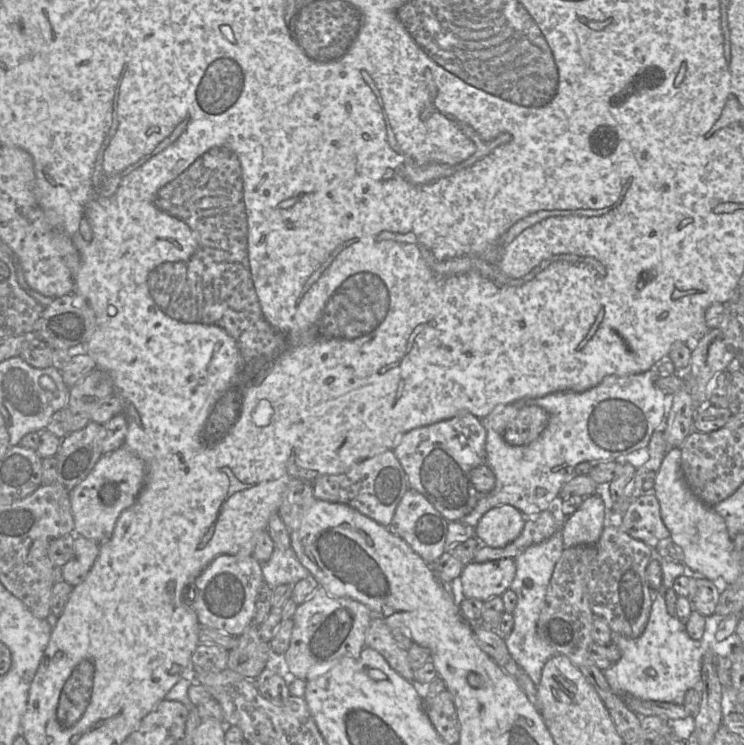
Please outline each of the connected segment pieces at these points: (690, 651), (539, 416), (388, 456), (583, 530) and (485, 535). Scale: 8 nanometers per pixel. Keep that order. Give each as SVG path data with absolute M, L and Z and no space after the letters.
M657 558L662 569L662 585L654 594L645 630L635 639L612 633L611 643L619 648L621 657L603 671L603 675L617 695L630 694L642 700L683 705L685 693L701 680L702 659L707 647L702 640L691 639L685 625L667 612L664 594L673 587L676 578L686 573L687 568L681 562Z
M536 405L522 407L504 431L504 440L511 445L527 445L536 440L548 424L547 412Z
M385 450L368 457L341 474L324 475L313 483L313 496L318 500L346 504L361 514L389 527L396 507L409 489L407 476L393 450Z
M597 494L583 497L579 508L567 516L563 523L563 544L565 548L596 545L604 526L606 526L606 508L603 499Z
M503 504L488 510L475 526L475 537L481 545L503 548L522 532L525 521L512 505Z

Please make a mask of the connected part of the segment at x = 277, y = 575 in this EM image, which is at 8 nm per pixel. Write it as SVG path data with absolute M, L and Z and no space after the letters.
M291 547L286 550L274 548L270 559L261 565L264 582L273 589L283 584L296 584L300 580L311 575L310 572L300 563Z

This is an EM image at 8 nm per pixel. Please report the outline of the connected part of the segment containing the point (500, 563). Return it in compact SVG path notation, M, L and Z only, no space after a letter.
M501 558L483 563L471 561L460 575L465 598L483 602L501 596L510 588L516 575L515 559Z

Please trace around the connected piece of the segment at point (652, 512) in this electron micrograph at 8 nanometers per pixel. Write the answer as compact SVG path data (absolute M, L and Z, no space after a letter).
M654 493L639 496L622 516L619 528L634 539L654 549L670 533L663 523L660 504Z

